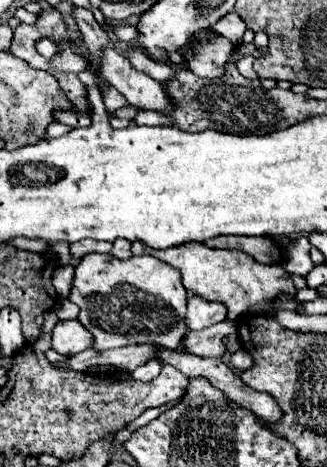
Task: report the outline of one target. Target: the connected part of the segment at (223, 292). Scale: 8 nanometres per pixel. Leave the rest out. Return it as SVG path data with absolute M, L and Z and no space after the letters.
M134 242L132 254L150 254L174 266L182 274L184 288L204 300L220 300L228 308L228 320L248 316L248 308L256 304L272 304L282 294L294 296L298 290L288 272L280 264L260 264L242 250L218 250L204 244L178 244L176 248L152 250L146 244Z

